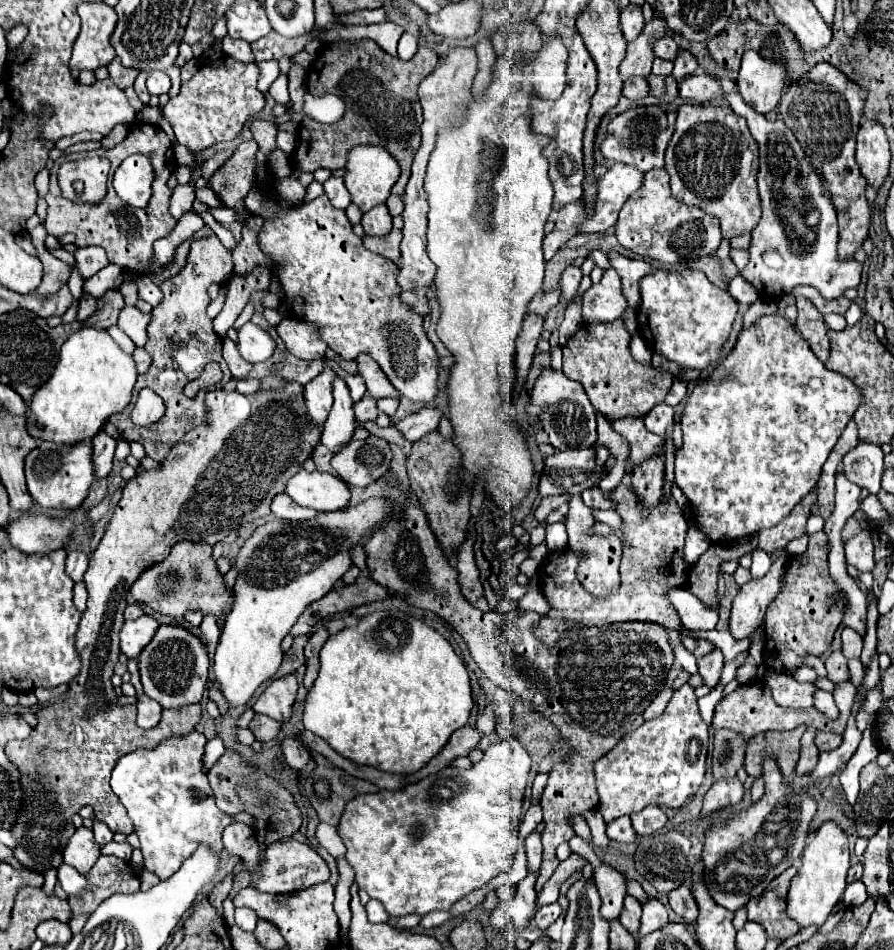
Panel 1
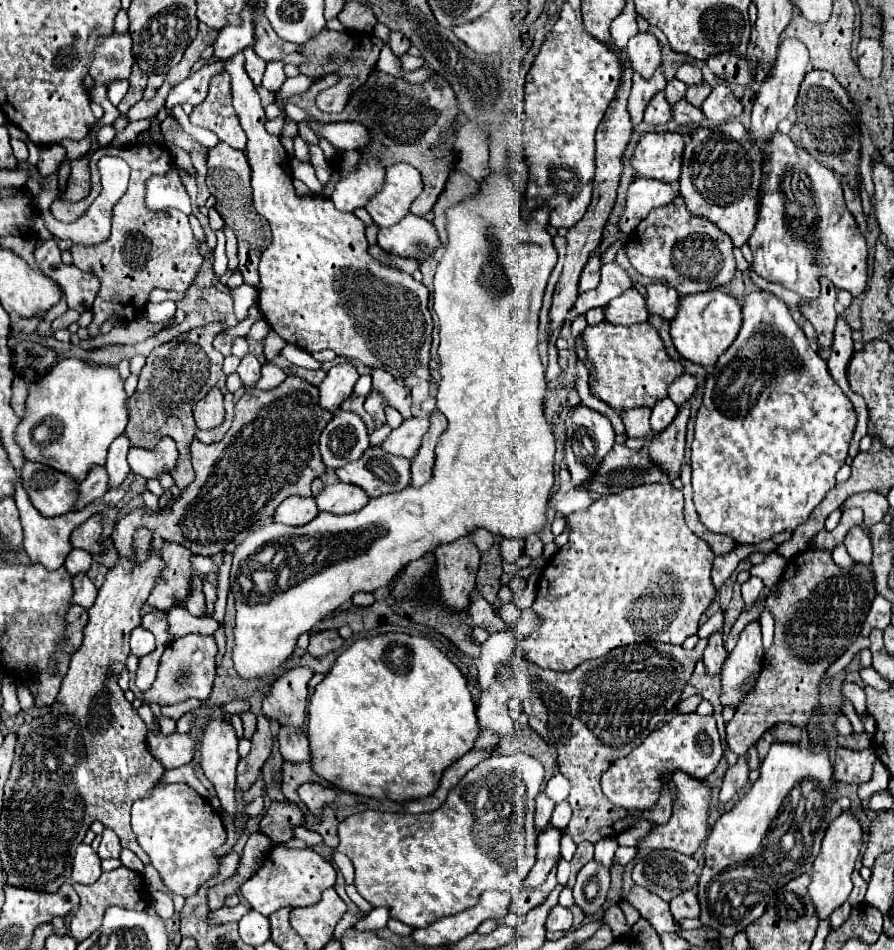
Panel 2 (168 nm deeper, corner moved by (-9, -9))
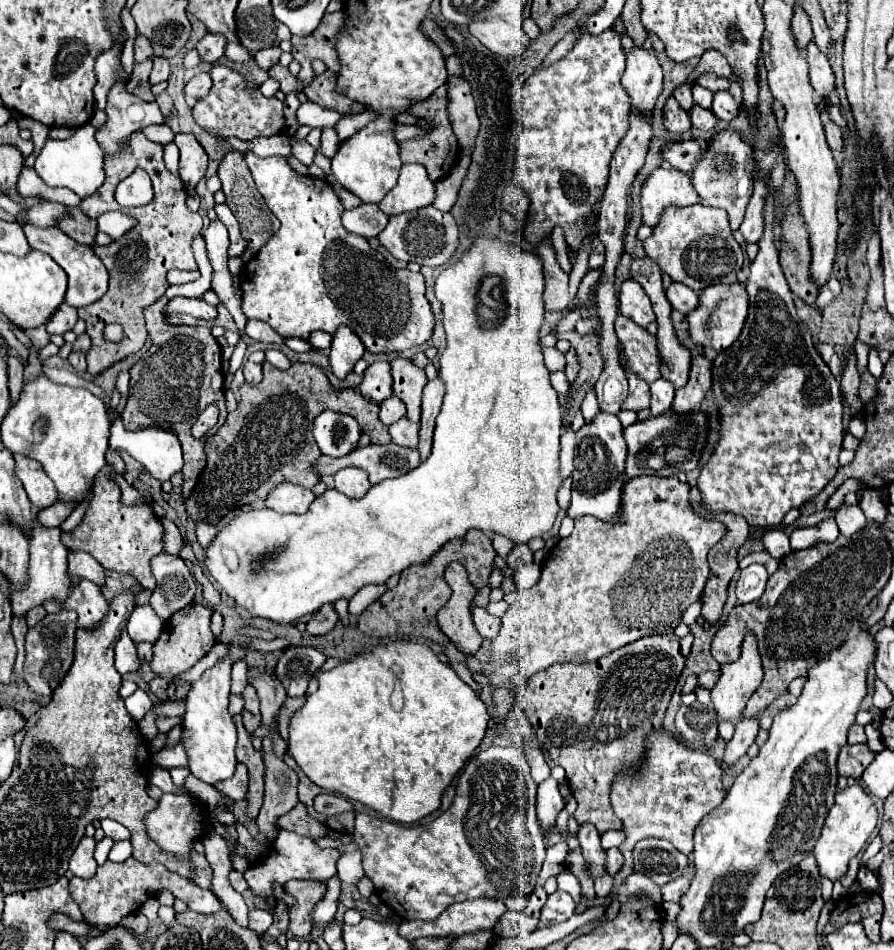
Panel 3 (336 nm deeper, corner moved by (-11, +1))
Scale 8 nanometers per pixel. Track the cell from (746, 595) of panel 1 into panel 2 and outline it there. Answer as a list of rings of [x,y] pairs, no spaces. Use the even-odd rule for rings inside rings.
[[[755,620],[747,624],[741,632],[735,650],[723,664],[721,672],[721,704],[739,706],[745,690],[741,684],[747,676],[759,676],[763,664],[763,646],[761,646],[761,624]]]

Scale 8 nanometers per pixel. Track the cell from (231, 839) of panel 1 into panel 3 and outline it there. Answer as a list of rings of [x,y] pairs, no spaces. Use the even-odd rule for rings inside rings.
[[[225,654],[213,668],[205,670],[201,680],[197,680],[187,694],[187,712],[183,718],[183,744],[189,756],[189,770],[195,778],[203,782],[219,782],[233,776],[235,760],[235,742],[237,730],[233,718],[227,710],[229,704],[229,684],[231,684],[231,664],[233,658]]]

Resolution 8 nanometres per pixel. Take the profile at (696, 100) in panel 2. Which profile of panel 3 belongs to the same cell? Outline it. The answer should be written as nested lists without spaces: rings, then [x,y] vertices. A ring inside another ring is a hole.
[[[695,84],[695,86],[693,86],[693,98],[695,98],[695,104],[699,104],[701,108],[711,108],[713,92],[711,92],[711,90],[705,90],[705,88],[699,86],[699,84]]]

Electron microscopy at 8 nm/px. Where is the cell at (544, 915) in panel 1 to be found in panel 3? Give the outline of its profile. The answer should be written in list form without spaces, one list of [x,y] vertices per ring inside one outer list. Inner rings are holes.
[[[557,890],[549,894],[545,906],[541,908],[541,926],[553,926],[553,924],[565,922],[573,916],[573,912],[575,912],[573,898],[567,892]]]

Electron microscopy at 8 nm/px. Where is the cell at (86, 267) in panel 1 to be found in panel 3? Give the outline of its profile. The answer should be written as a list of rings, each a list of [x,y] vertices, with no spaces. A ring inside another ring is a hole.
[[[23,226],[25,236],[31,244],[31,248],[41,250],[45,254],[49,254],[67,274],[69,284],[67,284],[67,294],[65,294],[65,302],[69,306],[81,308],[81,306],[89,306],[91,302],[97,302],[105,292],[107,292],[107,270],[103,266],[103,262],[95,256],[91,246],[83,246],[73,242],[73,238],[69,238],[67,234],[63,234],[59,228],[35,228],[35,226]]]

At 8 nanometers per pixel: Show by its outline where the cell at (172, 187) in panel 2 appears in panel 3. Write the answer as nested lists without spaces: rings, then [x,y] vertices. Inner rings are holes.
[[[173,142],[165,146],[165,164],[167,164],[167,168],[169,168],[173,174],[177,174],[177,164],[179,164],[179,150],[175,148],[175,144],[173,144]]]

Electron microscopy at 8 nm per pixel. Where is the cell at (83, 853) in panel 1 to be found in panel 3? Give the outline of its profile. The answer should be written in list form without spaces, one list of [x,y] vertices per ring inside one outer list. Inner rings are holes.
[[[83,836],[69,860],[69,870],[73,872],[73,876],[91,878],[95,874],[97,862],[93,858],[93,850],[95,850],[95,840],[89,836]]]

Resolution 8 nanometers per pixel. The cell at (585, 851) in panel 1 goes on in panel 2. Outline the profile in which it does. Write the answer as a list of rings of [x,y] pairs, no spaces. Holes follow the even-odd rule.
[[[563,836],[560,840],[560,853],[563,859],[571,861],[577,845],[573,842],[570,836]]]

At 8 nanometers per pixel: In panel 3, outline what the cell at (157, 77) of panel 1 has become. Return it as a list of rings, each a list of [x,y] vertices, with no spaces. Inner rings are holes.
[[[197,74],[187,86],[185,86],[185,94],[187,96],[195,96],[195,98],[205,98],[209,94],[213,86],[213,80],[209,74]]]

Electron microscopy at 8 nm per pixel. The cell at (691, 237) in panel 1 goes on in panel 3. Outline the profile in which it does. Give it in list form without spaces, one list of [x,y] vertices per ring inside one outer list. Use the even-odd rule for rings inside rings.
[[[705,204],[667,208],[661,214],[659,224],[649,240],[643,242],[649,258],[657,260],[661,270],[671,276],[673,282],[681,282],[693,290],[703,290],[713,284],[733,284],[743,264],[743,250],[731,236],[729,218],[725,210]]]

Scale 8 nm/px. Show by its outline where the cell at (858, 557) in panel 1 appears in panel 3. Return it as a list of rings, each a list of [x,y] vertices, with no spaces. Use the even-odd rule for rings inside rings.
[[[843,504],[835,512],[835,522],[839,526],[839,532],[845,534],[845,536],[851,536],[851,534],[859,532],[867,524],[863,510],[857,508],[857,506],[849,506],[849,504]]]

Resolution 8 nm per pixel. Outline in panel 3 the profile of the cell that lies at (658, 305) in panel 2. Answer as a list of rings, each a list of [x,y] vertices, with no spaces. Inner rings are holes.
[[[675,282],[667,288],[667,300],[671,302],[673,310],[679,310],[683,314],[689,314],[699,306],[697,292],[689,290],[689,286],[685,284],[675,284]]]

